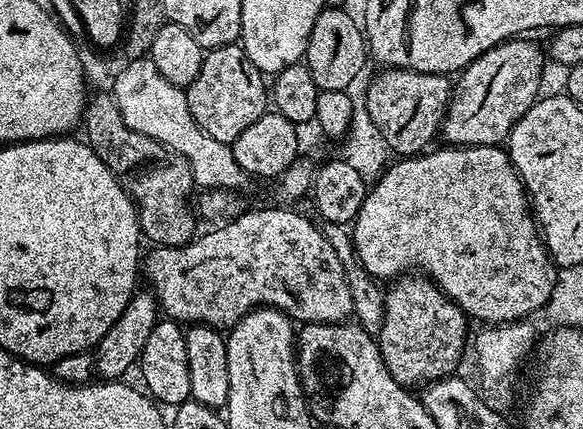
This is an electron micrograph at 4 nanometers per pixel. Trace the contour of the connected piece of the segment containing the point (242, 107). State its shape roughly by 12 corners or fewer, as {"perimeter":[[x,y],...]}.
{"perimeter":[[238,43],[185,86],[192,119],[233,146],[268,112],[267,78]]}

